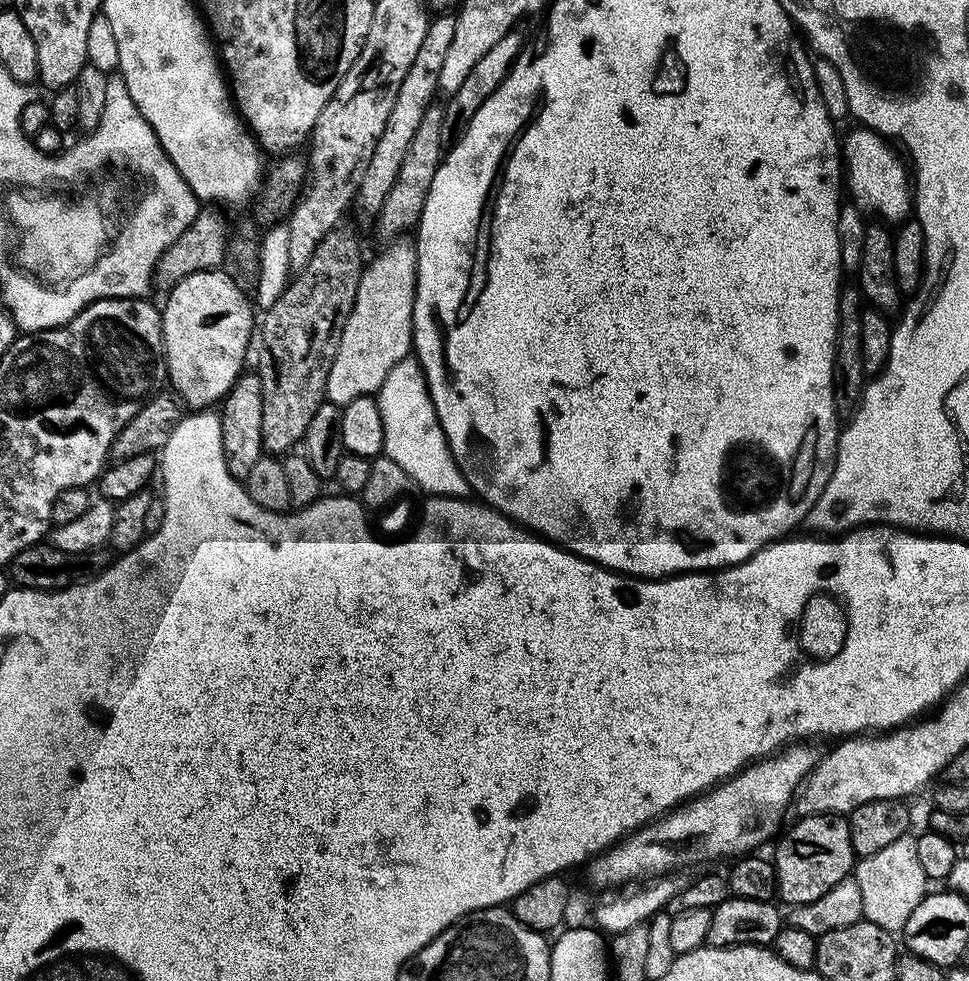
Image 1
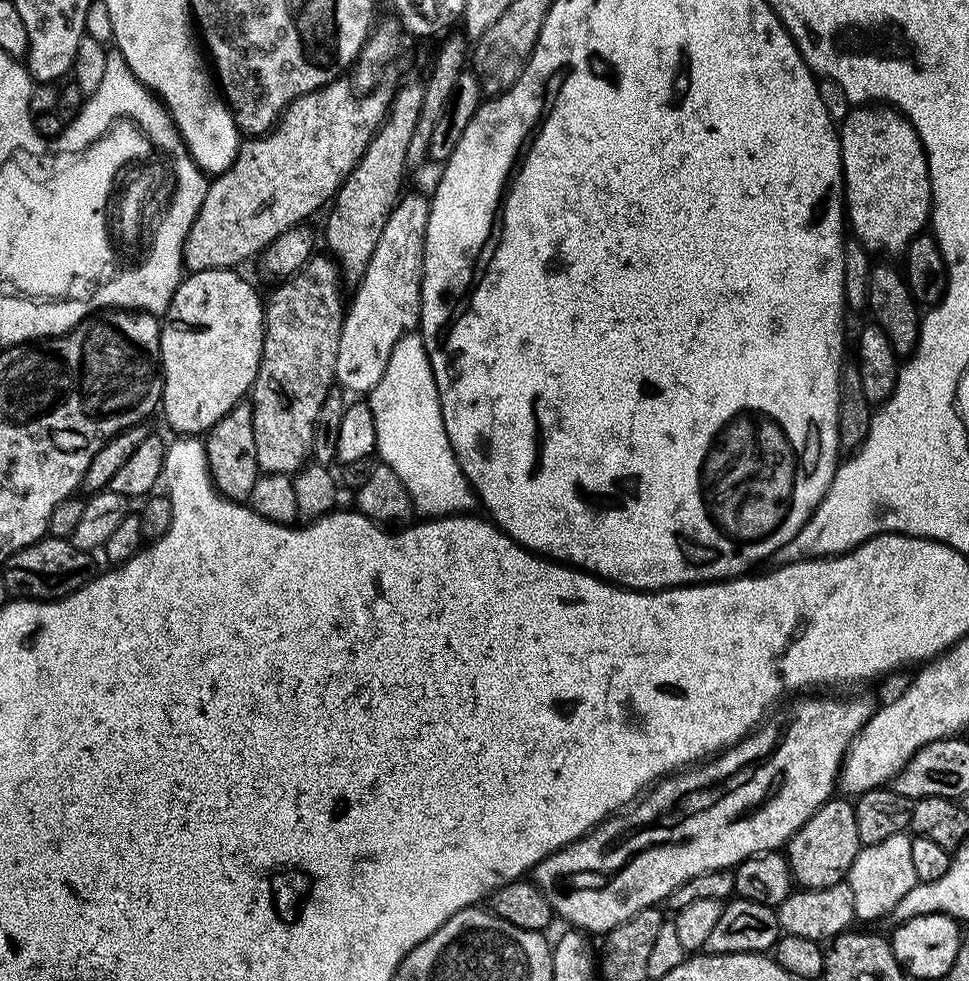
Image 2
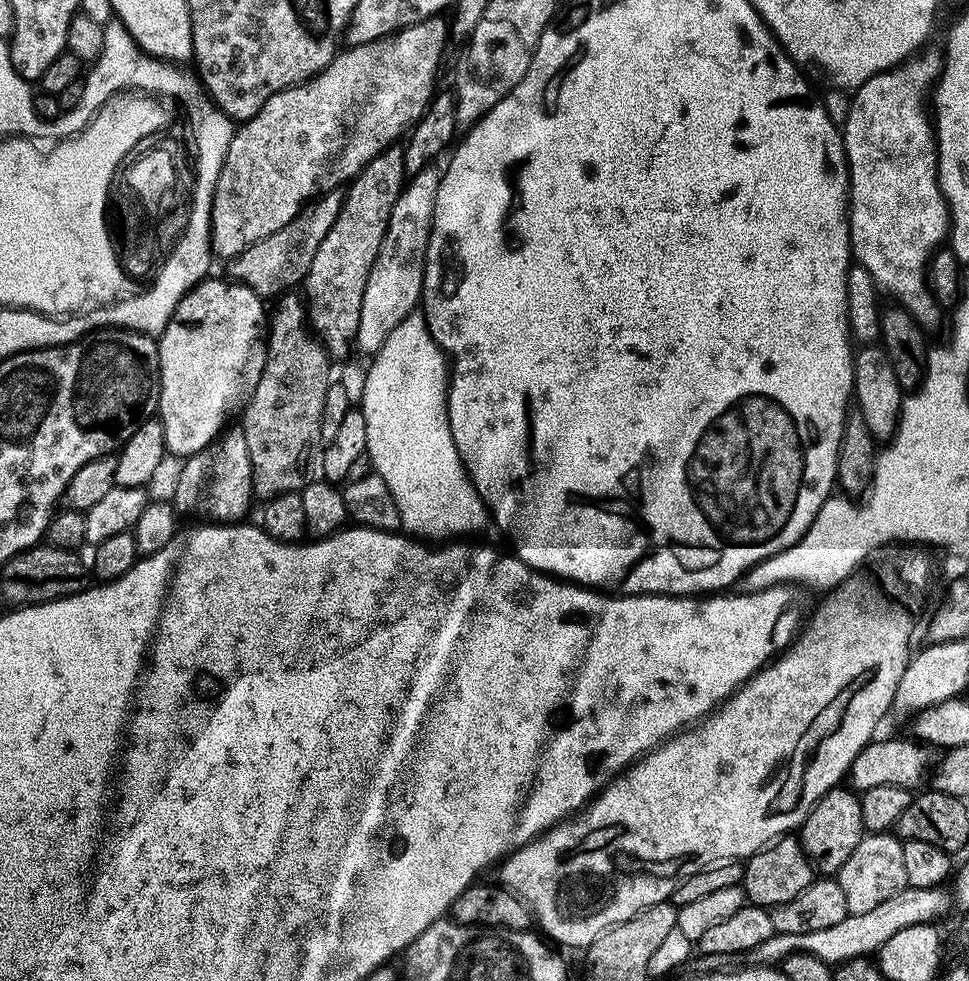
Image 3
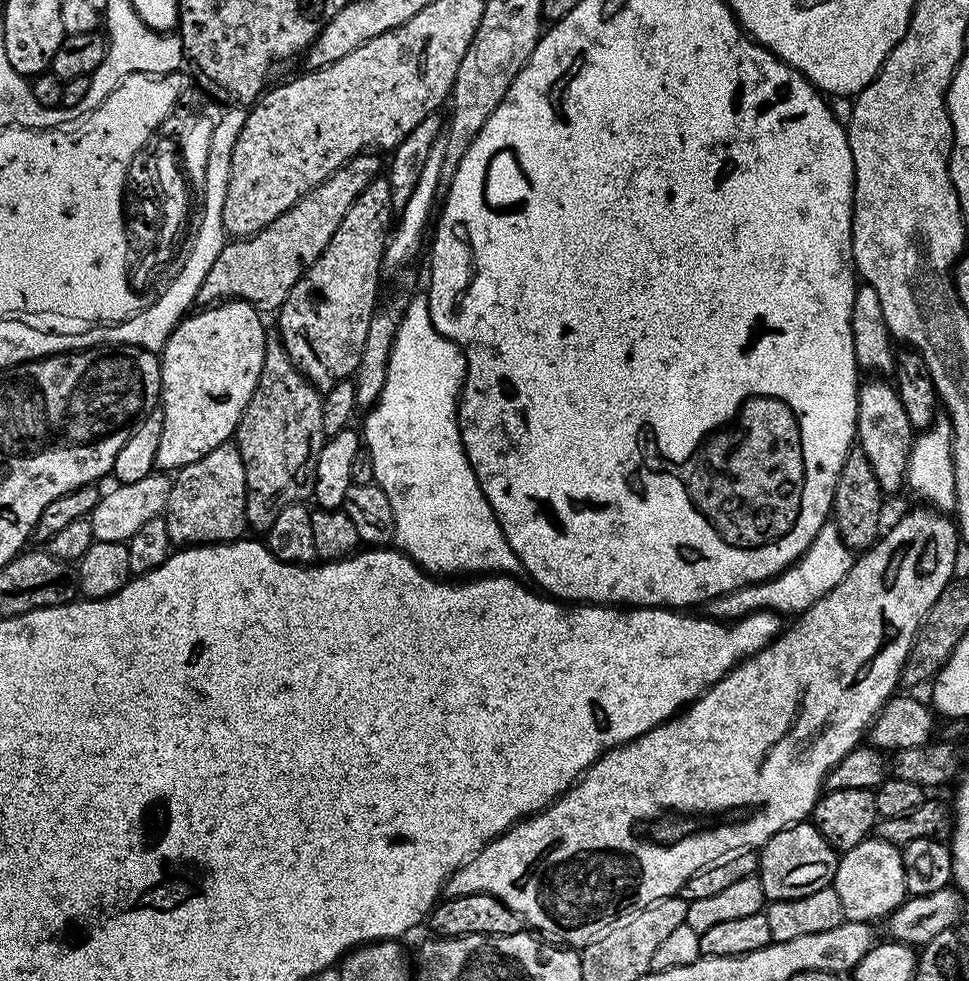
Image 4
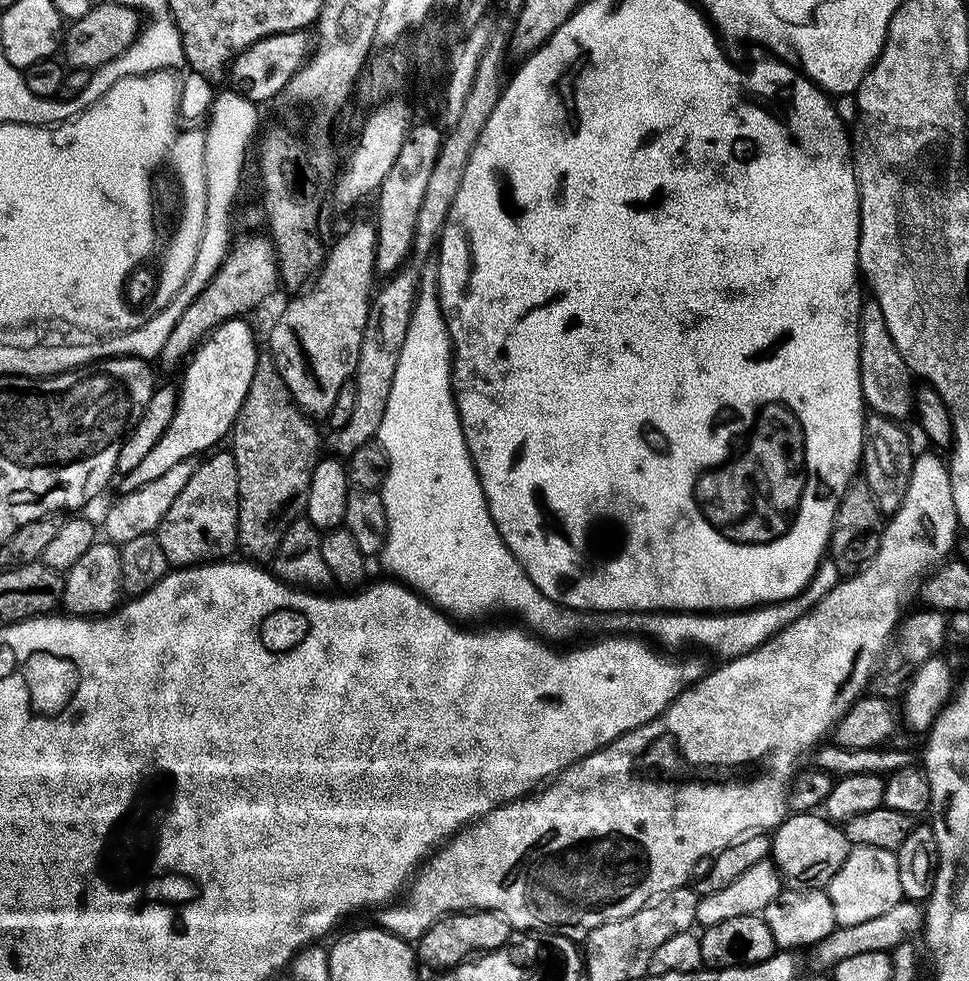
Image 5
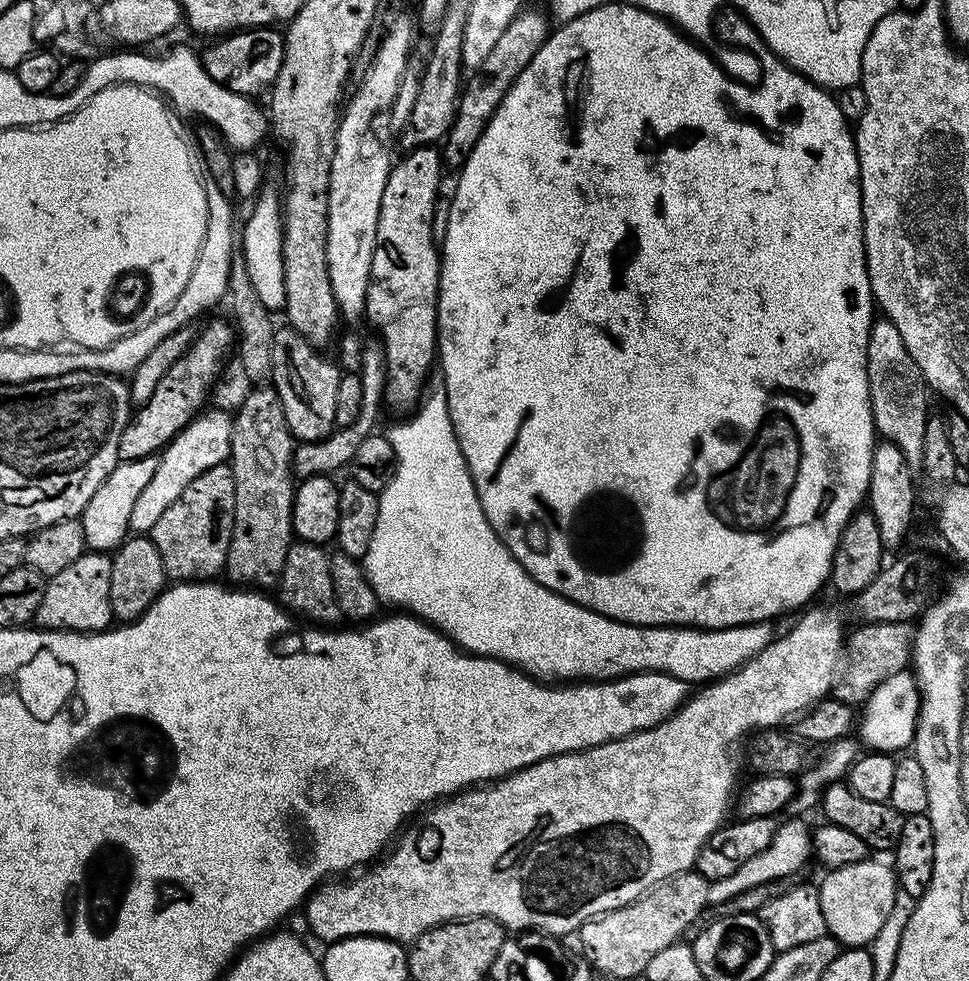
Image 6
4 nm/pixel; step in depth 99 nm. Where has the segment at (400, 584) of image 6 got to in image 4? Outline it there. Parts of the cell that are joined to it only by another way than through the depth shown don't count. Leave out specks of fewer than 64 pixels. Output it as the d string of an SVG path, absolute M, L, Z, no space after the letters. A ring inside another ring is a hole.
M409 295L408 305L404 307L404 317L400 319L398 334L394 340L390 362L386 370L386 386L382 386L382 394L376 399L374 407L367 413L362 427L362 440L366 451L374 462L374 483L386 490L386 498L390 498L390 510L394 510L394 526L396 527L395 547L404 555L409 556L414 563L419 564L425 572L443 574L448 578L460 578L465 574L516 574L521 571L520 560L510 550L510 542L502 534L502 526L498 526L498 518L494 518L494 510L490 502L486 502L486 494L482 494L482 486L478 486L478 478L474 478L474 470L464 453L460 437L460 421L458 419L458 401L460 389L464 387L464 375L468 372L468 363L464 352L450 338L438 334L430 318L430 306L427 295ZM829 522L822 526L822 530L818 530L814 542L810 542L808 549L795 564L762 584L751 584L709 600L706 605L707 615L714 620L735 622L755 612L774 612L784 618L799 614L814 606L814 602L818 602L826 594L830 594L830 590L838 586L842 578L846 578L852 568L853 559L852 549L842 542L835 523Z

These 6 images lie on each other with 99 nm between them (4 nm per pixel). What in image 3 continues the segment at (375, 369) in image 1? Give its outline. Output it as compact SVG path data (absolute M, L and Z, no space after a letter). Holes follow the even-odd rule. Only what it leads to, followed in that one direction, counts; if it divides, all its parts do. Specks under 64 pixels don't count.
M429 166L418 170L418 174L408 176L398 194L398 202L394 202L394 210L390 210L390 222L386 226L386 238L382 238L382 247L378 250L378 258L374 258L374 266L370 266L370 278L366 282L366 290L362 294L362 314L358 314L358 332L355 347L367 354L375 354L386 342L390 330L411 312L417 311L424 295L424 263L428 257L428 243L432 233L432 219L436 195L440 185L441 169Z

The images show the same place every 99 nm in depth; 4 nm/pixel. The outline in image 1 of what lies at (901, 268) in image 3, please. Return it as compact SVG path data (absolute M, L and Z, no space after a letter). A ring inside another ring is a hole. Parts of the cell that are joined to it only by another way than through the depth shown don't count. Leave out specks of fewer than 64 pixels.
M856 126L842 140L842 168L846 173L847 195L848 192L852 195L849 196L851 203L861 213L869 217L872 215L872 218L879 218L892 226L909 219L914 212L914 188L910 183L910 168L905 157L896 153L896 148L893 141L863 126Z

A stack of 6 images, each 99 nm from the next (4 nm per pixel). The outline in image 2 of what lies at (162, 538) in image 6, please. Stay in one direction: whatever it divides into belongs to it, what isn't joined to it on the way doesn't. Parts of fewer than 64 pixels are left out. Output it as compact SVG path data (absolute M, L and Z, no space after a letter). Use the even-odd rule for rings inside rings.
M251 403L235 404L226 414L222 414L213 428L208 429L203 437L208 472L212 475L212 483L220 495L228 500L247 502L254 490L254 482L262 474L258 466L258 454L254 450L254 414Z

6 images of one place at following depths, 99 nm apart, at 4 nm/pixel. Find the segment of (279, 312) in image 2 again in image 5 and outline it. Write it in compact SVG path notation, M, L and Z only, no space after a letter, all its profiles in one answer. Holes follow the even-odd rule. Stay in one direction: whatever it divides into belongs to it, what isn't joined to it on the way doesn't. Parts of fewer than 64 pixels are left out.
M261 355L254 366L254 378L250 378L250 390L230 433L230 451L234 466L238 466L238 544L242 552L244 548L243 555L253 561L264 562L271 558L278 550L278 542L282 542L282 534L286 534L286 526L301 519L310 478L322 456L322 436L320 440L320 432L312 424L315 424L313 417L307 416L294 402L290 390L286 390L286 382L282 382L282 374L278 374L271 355Z

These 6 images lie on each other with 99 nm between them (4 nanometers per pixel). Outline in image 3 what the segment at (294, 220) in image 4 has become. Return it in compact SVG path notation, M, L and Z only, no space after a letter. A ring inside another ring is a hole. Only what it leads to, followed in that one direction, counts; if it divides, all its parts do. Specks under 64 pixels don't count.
M326 192L323 196L307 203L304 208L282 230L274 230L270 238L262 238L262 242L254 242L242 254L227 261L227 275L233 281L245 284L254 294L262 298L279 297L281 294L295 289L303 281L310 270L310 262L314 262L314 254L318 254L318 246L322 246L322 238L334 226L334 218L338 218L338 210L344 201L344 192Z

